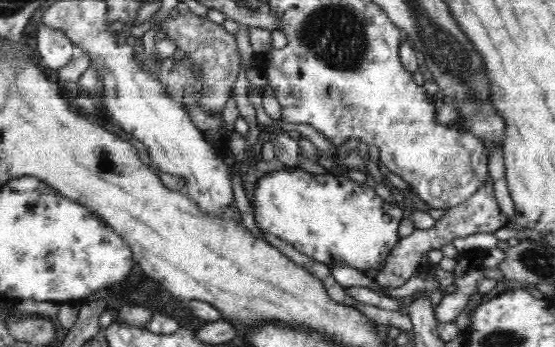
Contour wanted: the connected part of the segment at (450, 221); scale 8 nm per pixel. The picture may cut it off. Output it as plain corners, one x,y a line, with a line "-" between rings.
492,176
482,187
466,199
465,202
459,203
457,206
448,208
436,223
430,229
416,230
401,239
394,247
393,254
387,259
386,267
378,272
374,281
383,288
400,287
404,285
412,275
418,273
422,264
420,263
421,257
427,254
431,249
441,249
442,246
452,243
457,237
464,237
472,233
486,233
495,232
497,229
504,227
507,224
501,209
499,208
497,199
495,198
495,189
492,182

